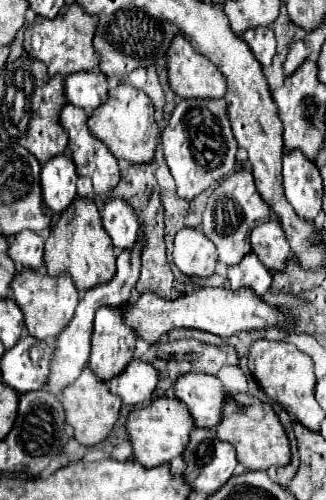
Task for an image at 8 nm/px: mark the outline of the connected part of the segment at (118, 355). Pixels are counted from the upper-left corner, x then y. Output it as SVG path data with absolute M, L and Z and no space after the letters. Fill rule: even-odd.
M103 305L95 315L95 329L91 337L91 357L87 365L105 381L125 371L133 359L137 335L125 323L125 307Z

